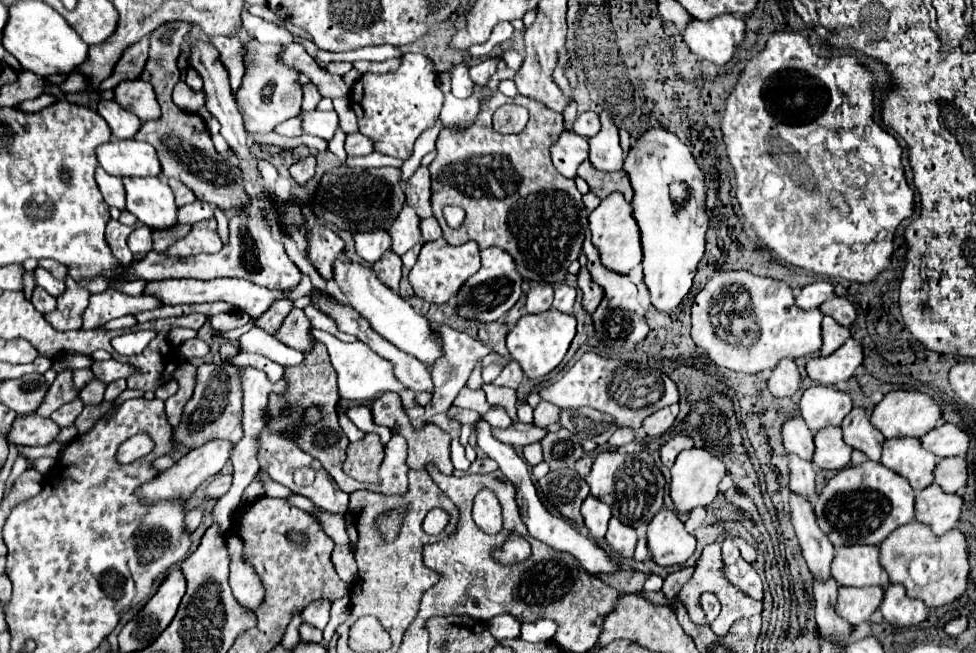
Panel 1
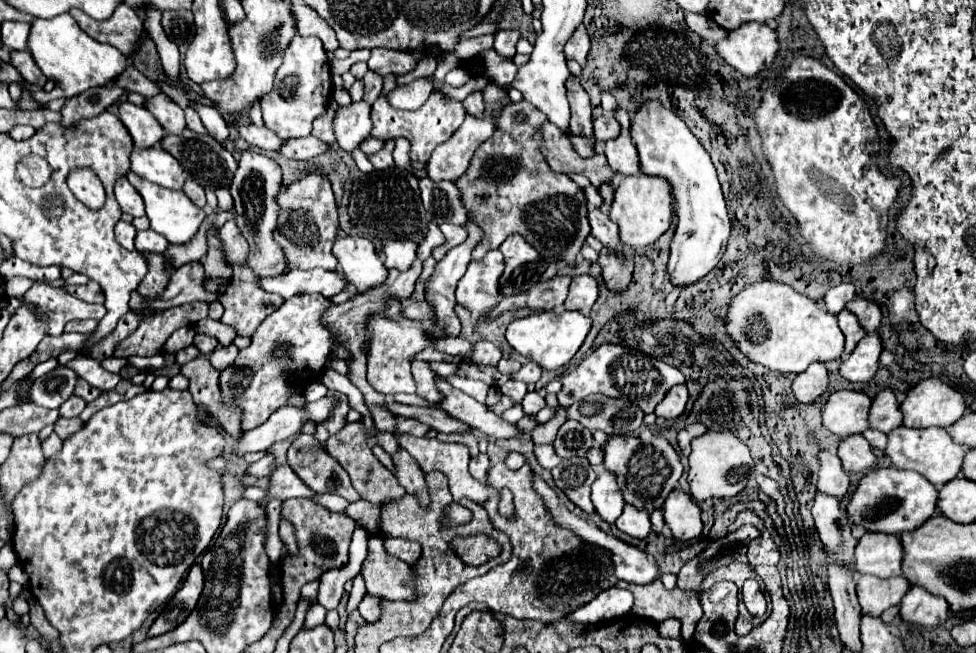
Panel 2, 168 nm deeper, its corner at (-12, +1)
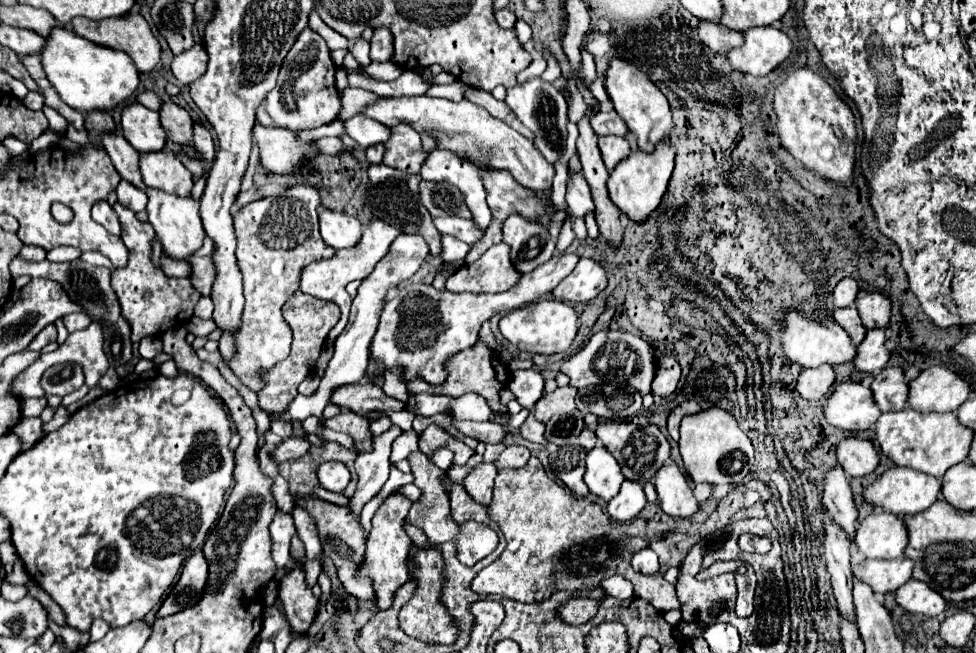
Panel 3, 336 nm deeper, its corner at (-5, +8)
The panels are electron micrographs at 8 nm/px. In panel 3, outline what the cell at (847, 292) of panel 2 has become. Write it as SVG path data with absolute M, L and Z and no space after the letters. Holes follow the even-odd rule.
M844 278L834 288L834 306L836 308L848 308L854 306L858 294L858 282L854 278Z

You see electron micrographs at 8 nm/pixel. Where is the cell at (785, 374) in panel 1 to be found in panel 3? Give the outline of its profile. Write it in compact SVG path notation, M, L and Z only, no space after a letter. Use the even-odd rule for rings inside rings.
M820 366L820 368L806 368L800 378L796 390L804 400L820 400L824 398L836 382L836 372L832 366Z

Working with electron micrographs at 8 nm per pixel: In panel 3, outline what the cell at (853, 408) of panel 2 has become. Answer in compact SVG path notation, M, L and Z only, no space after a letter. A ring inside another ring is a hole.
M858 382L836 384L826 400L826 420L842 430L868 430L880 414L872 390Z

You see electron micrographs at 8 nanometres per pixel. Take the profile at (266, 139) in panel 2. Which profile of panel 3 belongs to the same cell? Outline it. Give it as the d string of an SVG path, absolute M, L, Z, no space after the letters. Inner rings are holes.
M339 118L330 124L325 124L318 128L298 131L298 136L301 140L317 140L323 137L341 137L345 134L343 121Z

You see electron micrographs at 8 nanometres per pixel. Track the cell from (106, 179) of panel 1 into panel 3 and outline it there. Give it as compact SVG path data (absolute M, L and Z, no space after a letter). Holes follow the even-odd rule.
M120 180L116 192L118 192L118 202L120 202L122 206L126 206L126 208L130 208L130 210L134 210L134 212L140 212L140 210L146 208L146 202L148 202L146 194L144 194L140 188L128 184L126 180Z

